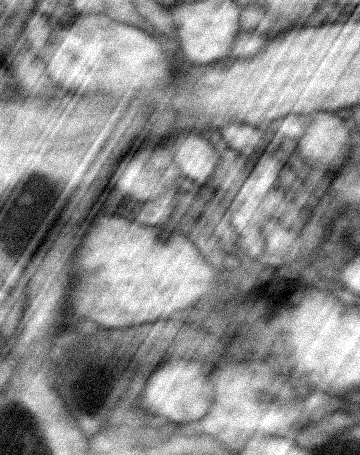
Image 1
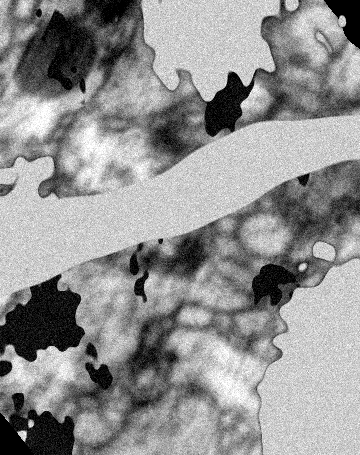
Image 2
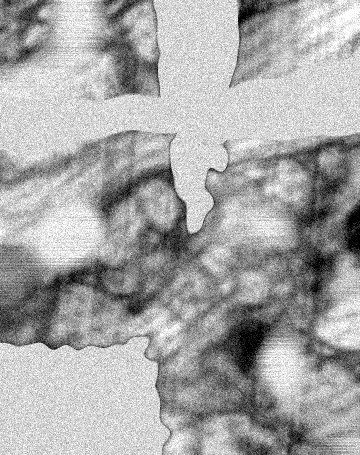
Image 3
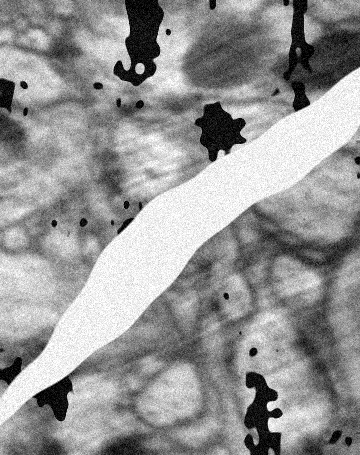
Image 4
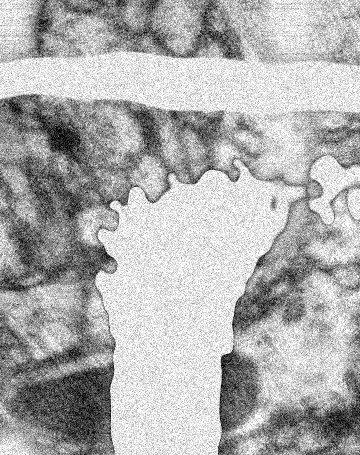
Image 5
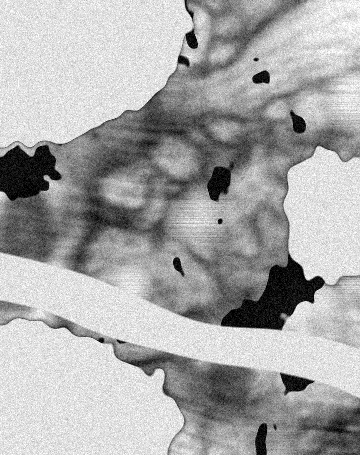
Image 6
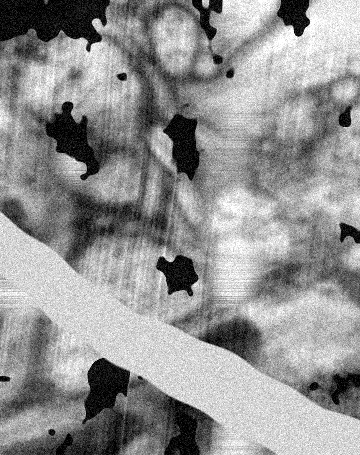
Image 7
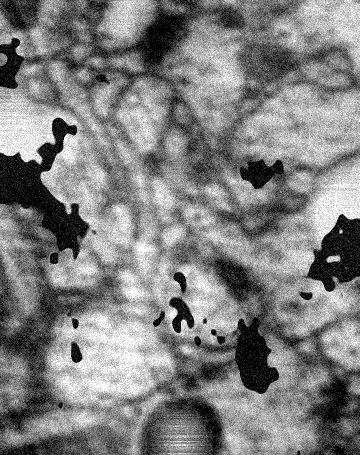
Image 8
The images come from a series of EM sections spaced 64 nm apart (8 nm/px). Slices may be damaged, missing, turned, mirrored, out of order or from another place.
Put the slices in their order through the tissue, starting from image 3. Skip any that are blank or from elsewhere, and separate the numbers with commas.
3, 1, 6, 7, 4, 8, 5, 2

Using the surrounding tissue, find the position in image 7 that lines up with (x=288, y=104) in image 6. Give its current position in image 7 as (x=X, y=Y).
(x=273, y=120)

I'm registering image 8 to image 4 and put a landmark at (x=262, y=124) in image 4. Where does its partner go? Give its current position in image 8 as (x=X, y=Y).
(x=115, y=379)

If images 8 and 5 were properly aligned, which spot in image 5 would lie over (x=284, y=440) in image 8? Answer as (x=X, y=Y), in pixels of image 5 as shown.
(x=323, y=388)

